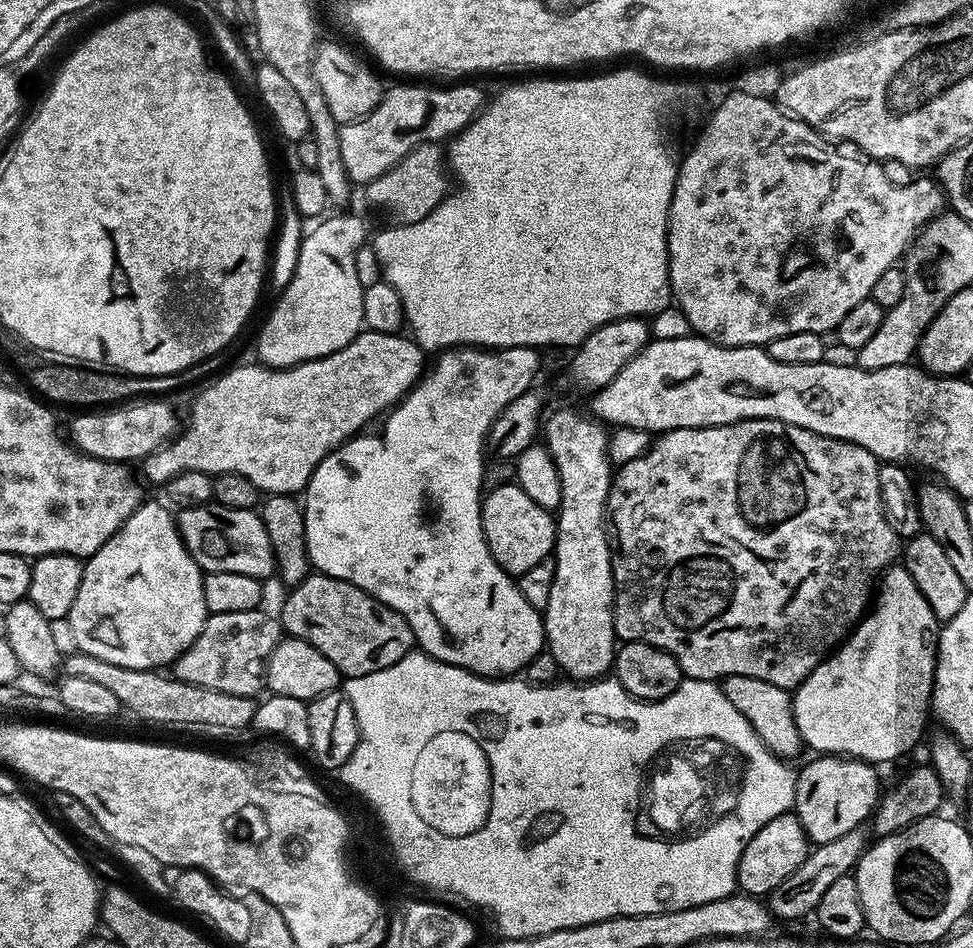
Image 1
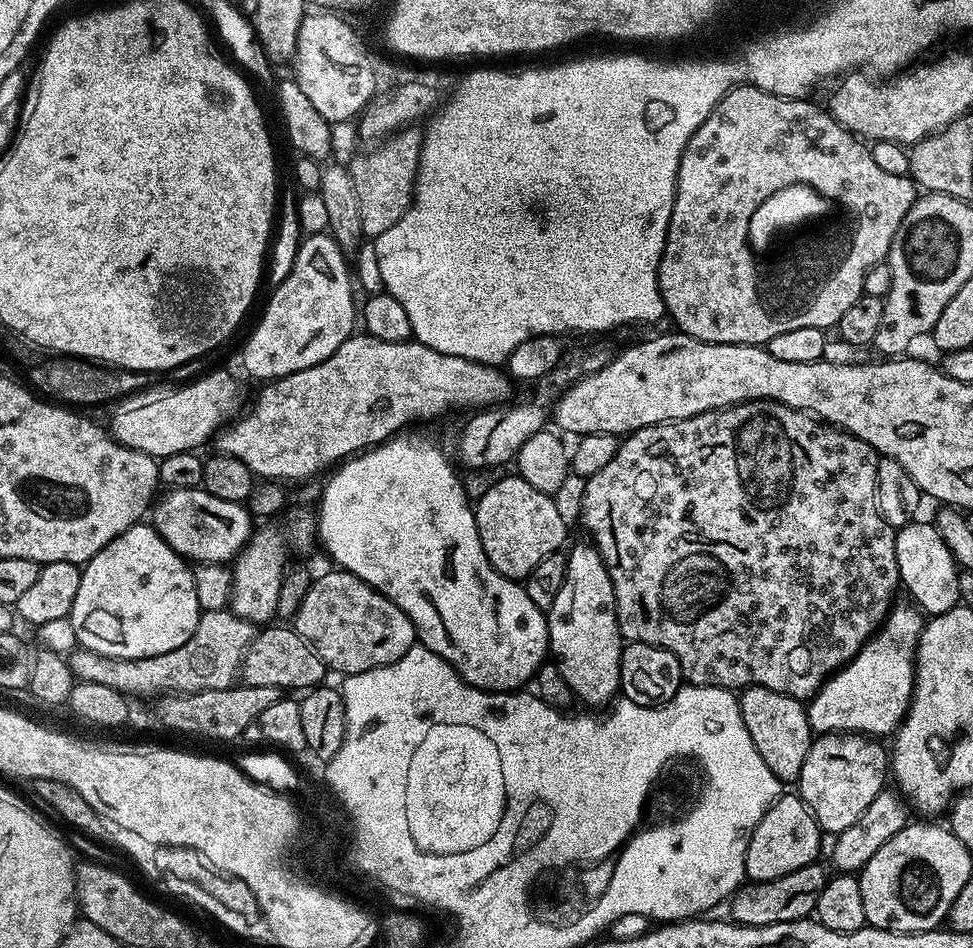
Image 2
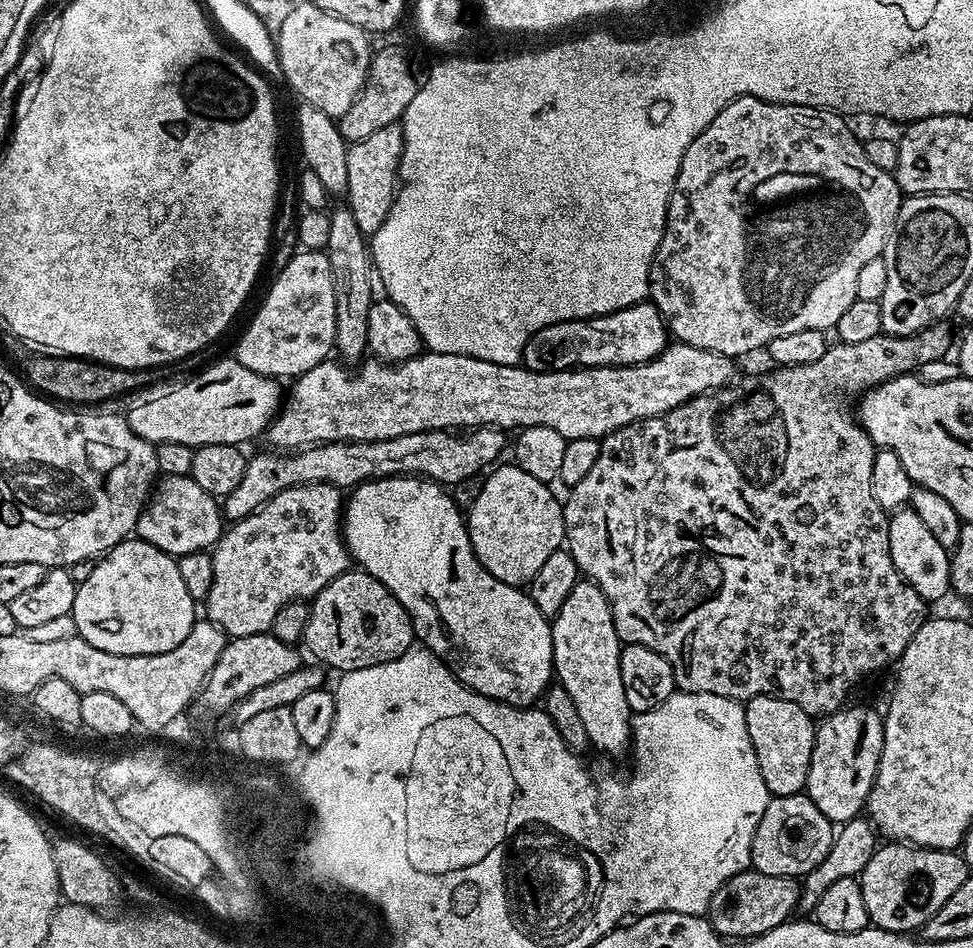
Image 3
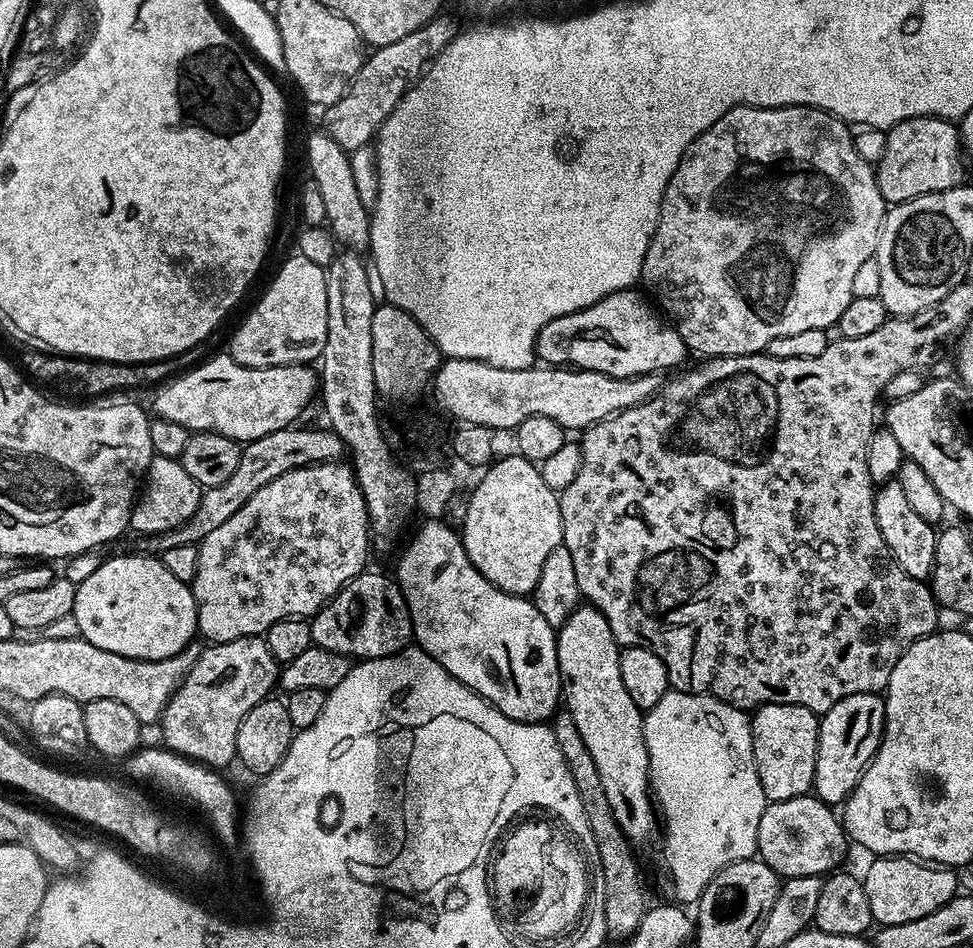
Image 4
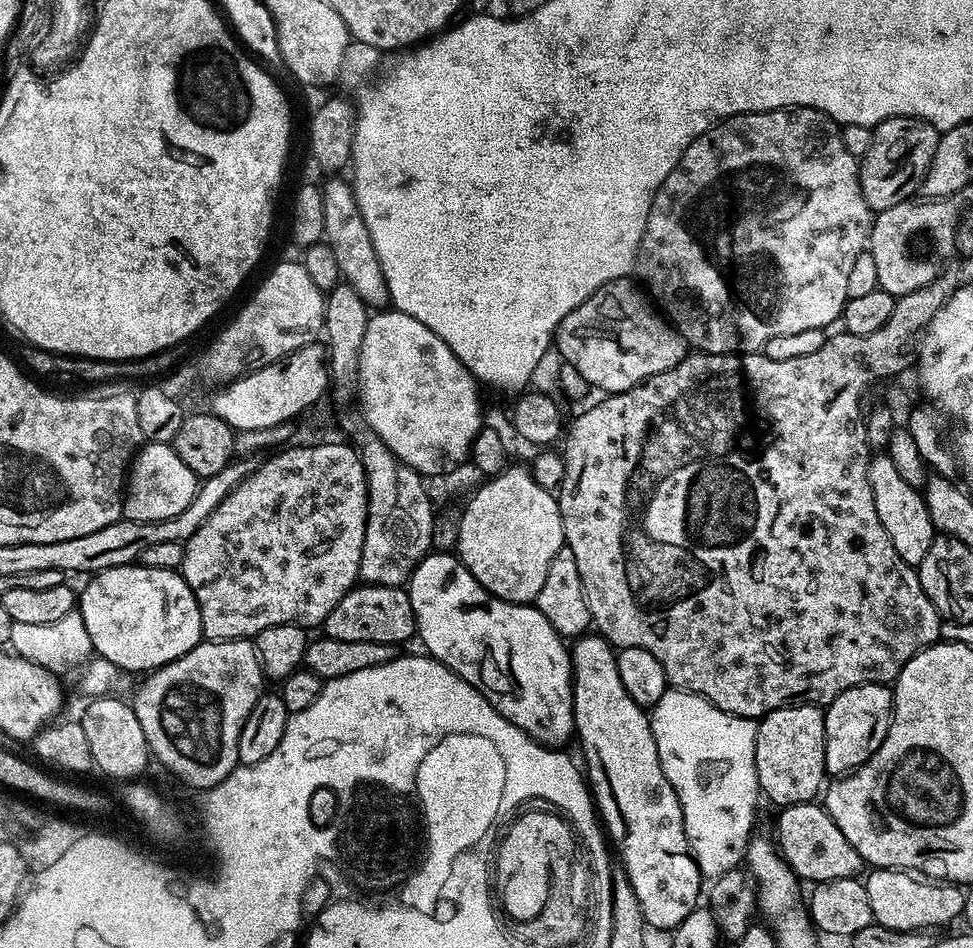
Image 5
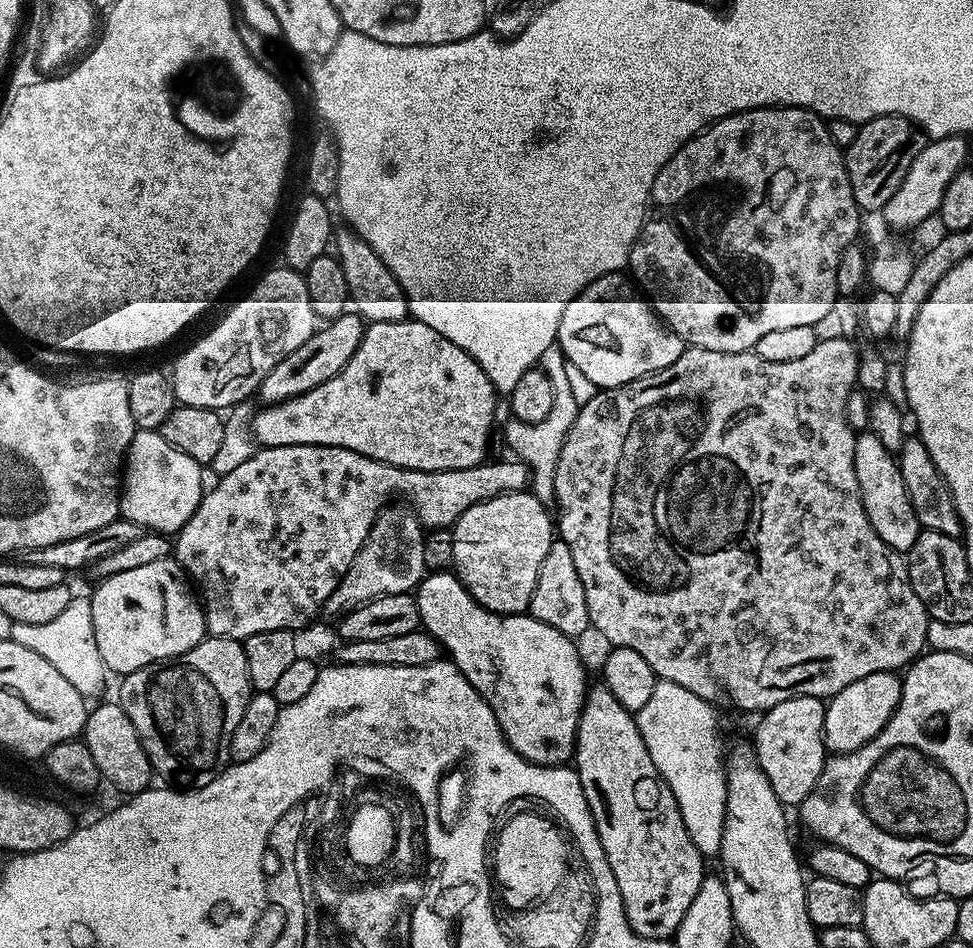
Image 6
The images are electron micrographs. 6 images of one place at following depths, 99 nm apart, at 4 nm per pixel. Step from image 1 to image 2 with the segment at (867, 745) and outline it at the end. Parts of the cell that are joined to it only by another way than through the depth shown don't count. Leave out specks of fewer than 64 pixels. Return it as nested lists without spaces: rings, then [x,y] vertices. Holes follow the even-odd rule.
[[[897,603],[884,619],[879,632],[864,645],[864,649],[839,672],[833,672],[828,677],[828,681],[817,690],[815,696],[807,701],[808,721],[813,733],[854,732],[869,738],[885,738],[884,736],[891,737],[899,728],[901,720],[908,712],[908,704],[912,700],[912,689],[916,683],[914,659],[916,644],[920,640],[920,632],[926,623],[921,609],[911,603],[908,604]]]

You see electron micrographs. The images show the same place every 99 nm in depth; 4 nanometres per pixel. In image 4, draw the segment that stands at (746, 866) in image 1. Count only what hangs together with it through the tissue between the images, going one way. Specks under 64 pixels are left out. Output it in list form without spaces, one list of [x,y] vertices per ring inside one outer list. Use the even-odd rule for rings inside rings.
[[[815,795],[799,796],[789,800],[774,800],[765,807],[762,822],[758,822],[756,851],[759,859],[770,866],[781,878],[790,876],[819,876],[839,869],[844,855],[850,849],[839,815]]]

